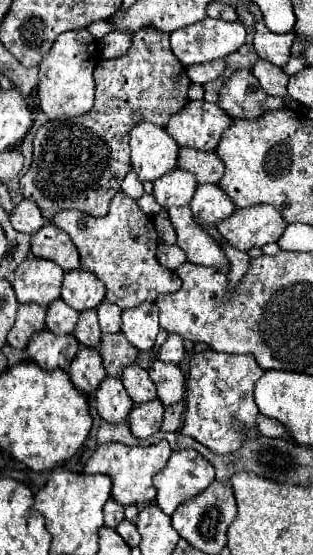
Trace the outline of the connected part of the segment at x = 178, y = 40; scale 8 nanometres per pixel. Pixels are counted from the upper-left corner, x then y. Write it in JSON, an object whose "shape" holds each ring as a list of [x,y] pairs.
{"shape":[[[205,18],[187,28],[171,32],[171,50],[181,64],[191,66],[227,58],[243,46],[245,28],[241,22],[223,22]]]}

